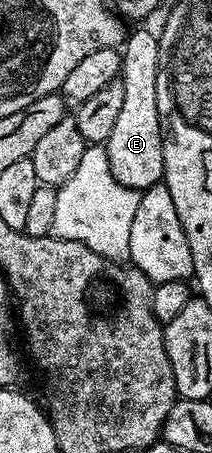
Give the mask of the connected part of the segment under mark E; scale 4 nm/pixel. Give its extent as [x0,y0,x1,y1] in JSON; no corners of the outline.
[107,27,163,190]

